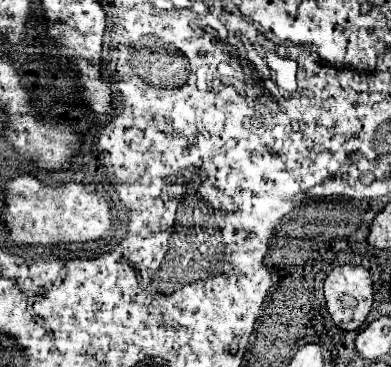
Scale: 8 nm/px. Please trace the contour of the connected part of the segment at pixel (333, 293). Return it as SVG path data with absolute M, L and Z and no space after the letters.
M358 264L334 268L324 282L324 298L340 328L358 330L374 304L370 272Z

